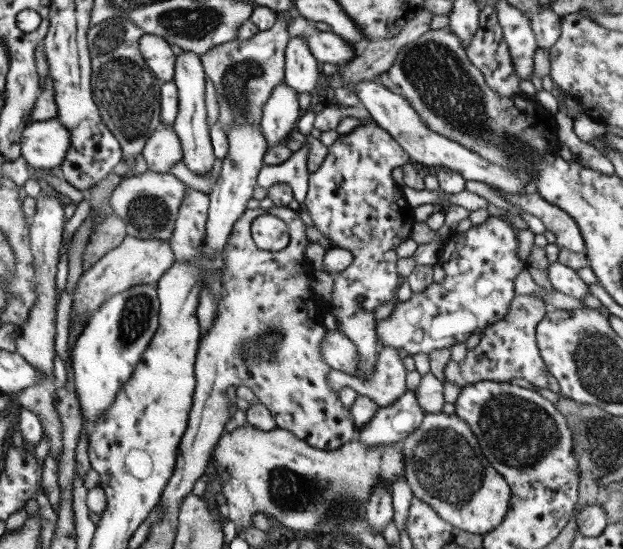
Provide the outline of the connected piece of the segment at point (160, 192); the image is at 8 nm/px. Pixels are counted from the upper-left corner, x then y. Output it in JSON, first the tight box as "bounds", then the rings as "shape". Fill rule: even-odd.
{"bounds":[108,171,186,240],"shape":[[[144,171],[143,174],[121,180],[112,190],[108,204],[112,213],[124,221],[127,236],[134,236],[140,240],[168,240],[184,194],[186,194],[186,186],[172,174]]]}

